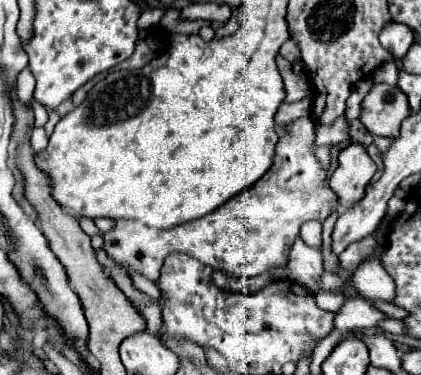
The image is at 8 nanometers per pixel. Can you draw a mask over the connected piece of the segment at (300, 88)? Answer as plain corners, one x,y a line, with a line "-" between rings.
278,55
278,69
282,73
282,79
284,79
284,89
286,89
286,101
300,101
304,97
308,97
308,91
310,91
310,83
308,79
296,75
292,71
292,65
288,61
284,61
280,55

